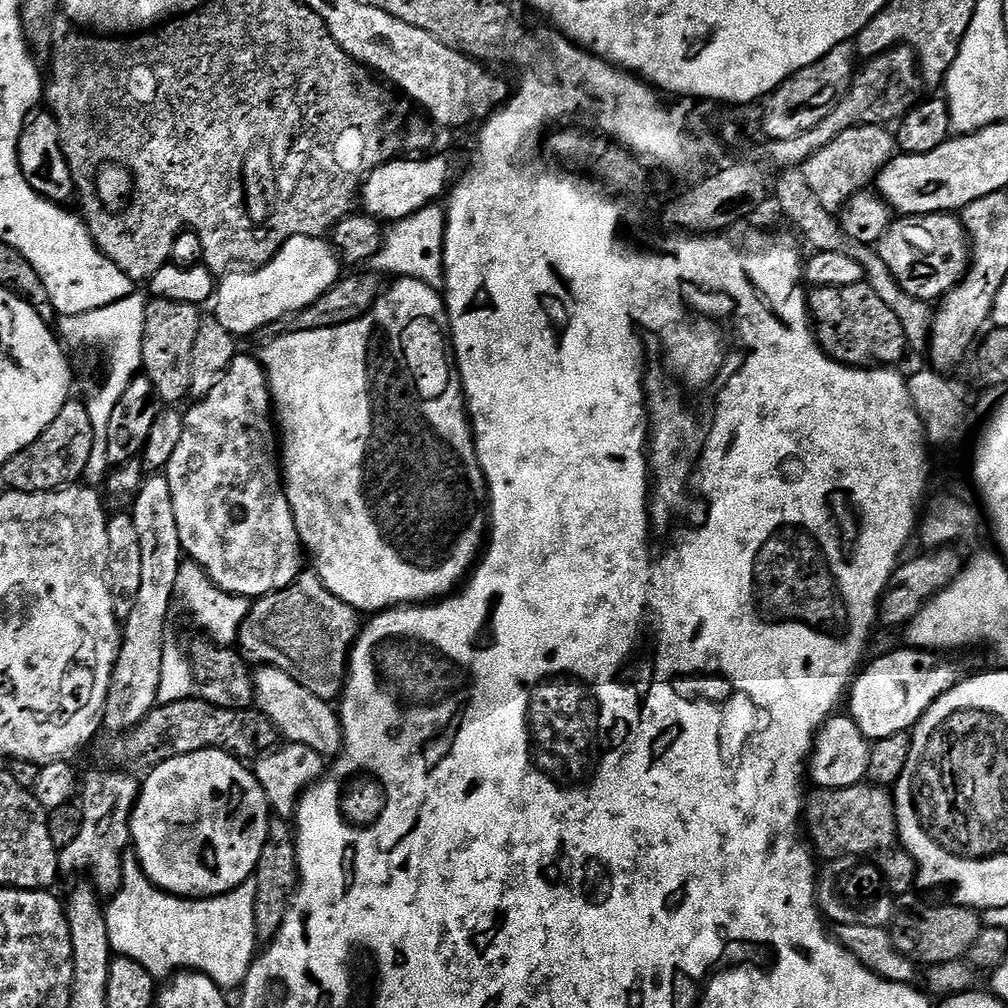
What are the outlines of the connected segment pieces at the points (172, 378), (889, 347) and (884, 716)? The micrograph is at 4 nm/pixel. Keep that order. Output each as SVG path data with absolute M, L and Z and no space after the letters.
M155 298L148 300L146 330L142 338L142 372L165 405L176 406L181 403L179 400L189 399L192 391L190 358L194 354L194 338L198 338L201 319L202 312L197 305Z
M812 288L807 293L810 324L816 334L816 342L823 348L826 355L840 364L849 364L852 368L879 368L881 366L899 365L904 351L909 351L910 345L898 318L878 294L871 290L841 290L838 288Z
M901 646L888 657L873 659L857 675L846 696L847 711L858 730L870 742L875 742L915 728L932 703L958 683L956 668L948 660L951 659L938 659L935 652L911 646Z

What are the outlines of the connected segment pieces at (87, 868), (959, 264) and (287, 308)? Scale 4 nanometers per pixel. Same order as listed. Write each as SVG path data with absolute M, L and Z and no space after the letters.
M94 770L88 777L83 777L82 791L78 796L78 803L84 812L84 826L78 833L78 838L70 842L70 846L59 849L60 870L65 877L72 876L75 872L88 872L87 879L96 887L101 897L113 897L122 882L122 860L124 852L131 847L132 841L132 811L136 808L137 798L140 794L139 779L124 770Z
M946 212L925 216L900 216L893 219L878 245L880 264L894 274L894 278L910 294L919 300L939 301L968 273L970 245L968 231L960 223L960 217Z
M314 236L290 238L269 264L251 270L233 270L217 283L214 315L233 336L243 338L267 324L268 327L275 325L277 320L285 319L322 298L322 294L341 279L340 268L342 261L327 239Z

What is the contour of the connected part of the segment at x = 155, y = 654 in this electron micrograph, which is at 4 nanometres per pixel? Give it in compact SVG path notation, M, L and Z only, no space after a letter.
M152 474L145 479L135 504L131 505L130 515L134 518L134 526L138 526L138 542L142 542L142 586L138 586L138 594L131 601L130 618L122 621L120 651L116 653L116 665L112 668L108 697L104 703L102 724L112 734L128 731L157 707L158 682L162 682L162 654L166 643L164 631L168 628L168 611L172 608L172 600L174 604L178 570L182 563L178 522L174 519L174 498L170 498L167 475Z

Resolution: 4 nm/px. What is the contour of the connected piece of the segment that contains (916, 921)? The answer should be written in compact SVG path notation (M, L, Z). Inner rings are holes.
M955 902L940 904L937 908L924 908L917 916L903 916L891 925L892 941L897 950L917 966L964 960L982 927L982 916L977 909L962 908Z

